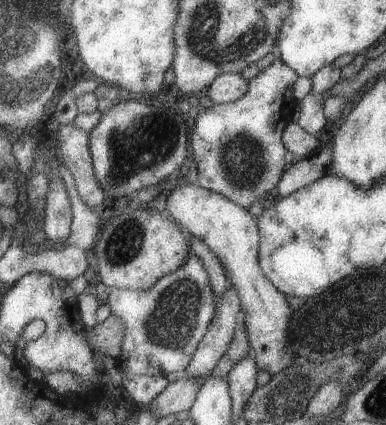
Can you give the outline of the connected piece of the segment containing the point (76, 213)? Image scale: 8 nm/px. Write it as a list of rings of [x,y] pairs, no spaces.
[[[57,158],[57,170],[59,176],[66,186],[66,191],[70,200],[70,209],[72,219],[70,222],[69,238],[65,240],[66,246],[75,246],[81,250],[88,251],[95,244],[95,236],[99,231],[100,212],[98,209],[91,210],[83,204],[79,193],[74,185],[72,174],[67,170],[67,167]]]

